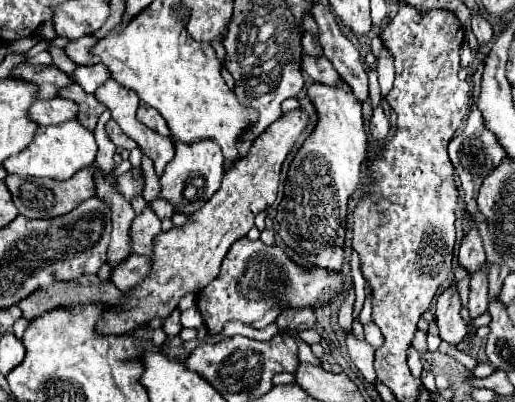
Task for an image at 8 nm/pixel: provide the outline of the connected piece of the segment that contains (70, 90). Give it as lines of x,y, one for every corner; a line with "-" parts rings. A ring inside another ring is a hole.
70,84
66,86
66,90
62,90
62,94
58,94
60,98
70,98
72,102
78,104
78,122
82,122
82,126
86,126
88,130
96,128
96,122
100,118
100,114
106,110
106,106
102,106
94,94
86,94
78,84

